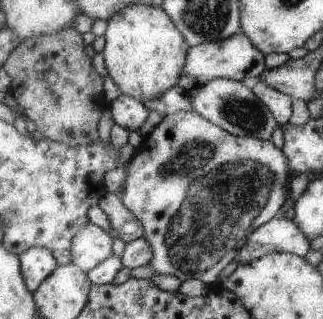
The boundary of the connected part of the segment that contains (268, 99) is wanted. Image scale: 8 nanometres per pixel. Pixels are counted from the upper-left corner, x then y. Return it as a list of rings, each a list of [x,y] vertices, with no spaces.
[[[266,70],[259,77],[255,84],[251,83],[252,90],[255,92],[256,96],[270,108],[272,114],[276,116],[279,125],[284,127],[290,123],[292,119],[292,106],[294,106],[294,98],[287,96],[281,91],[275,90],[272,86],[268,86],[262,76],[266,74]]]

